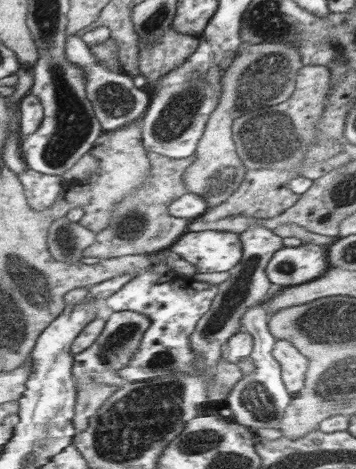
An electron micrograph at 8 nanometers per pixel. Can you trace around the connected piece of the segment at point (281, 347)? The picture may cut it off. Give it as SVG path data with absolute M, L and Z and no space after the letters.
M276 341L274 349L272 349L272 357L280 365L284 387L288 389L290 395L296 395L296 391L300 391L302 385L306 385L304 371L306 371L306 365L308 365L308 357L304 357L288 341Z

